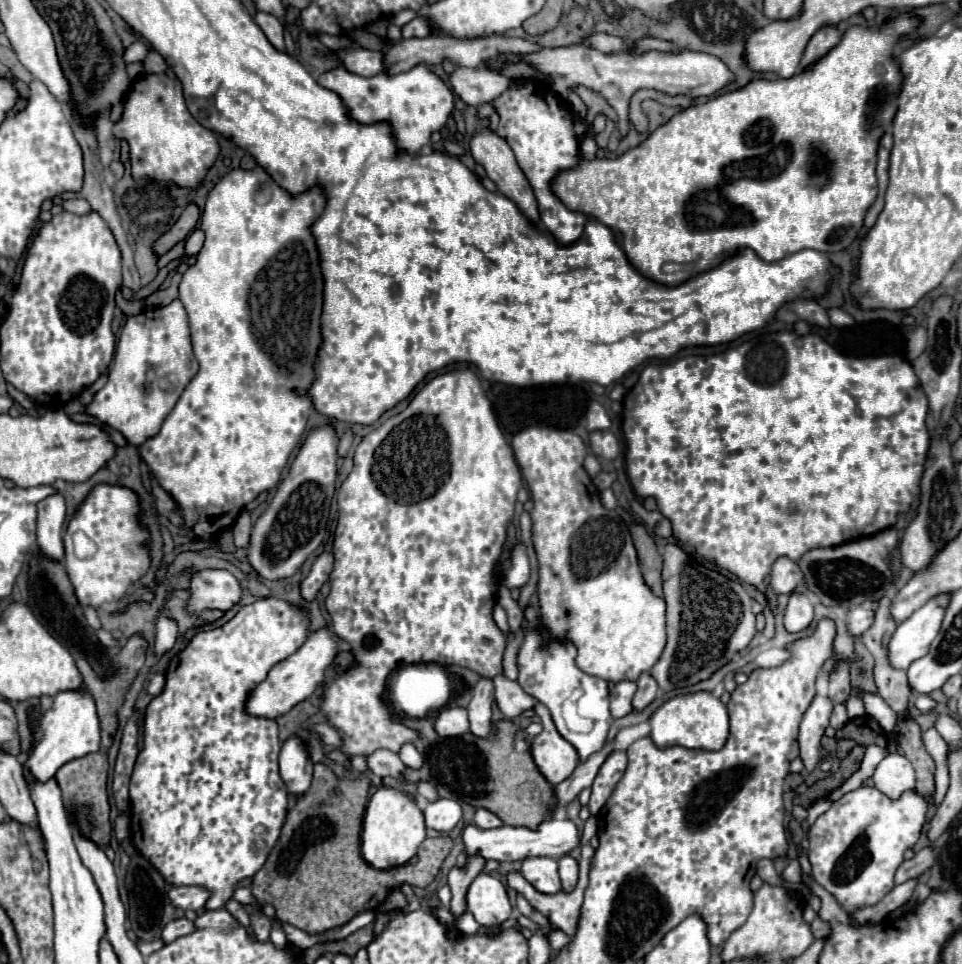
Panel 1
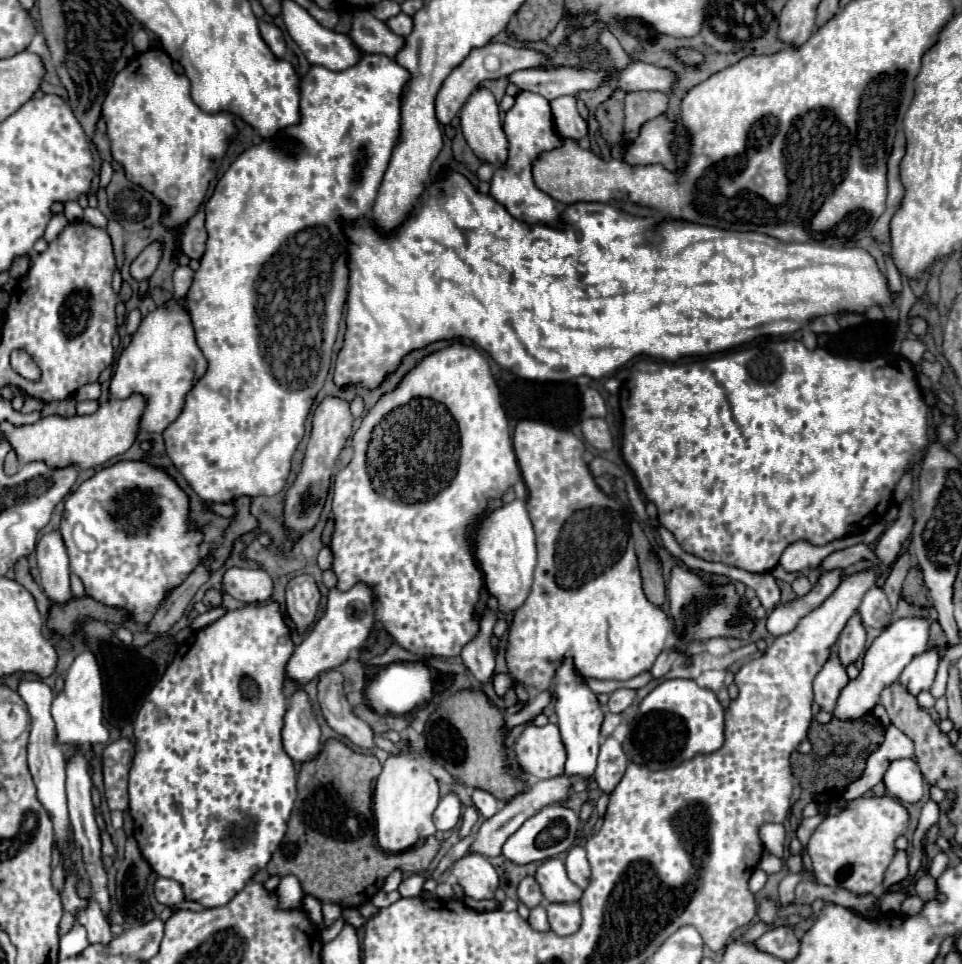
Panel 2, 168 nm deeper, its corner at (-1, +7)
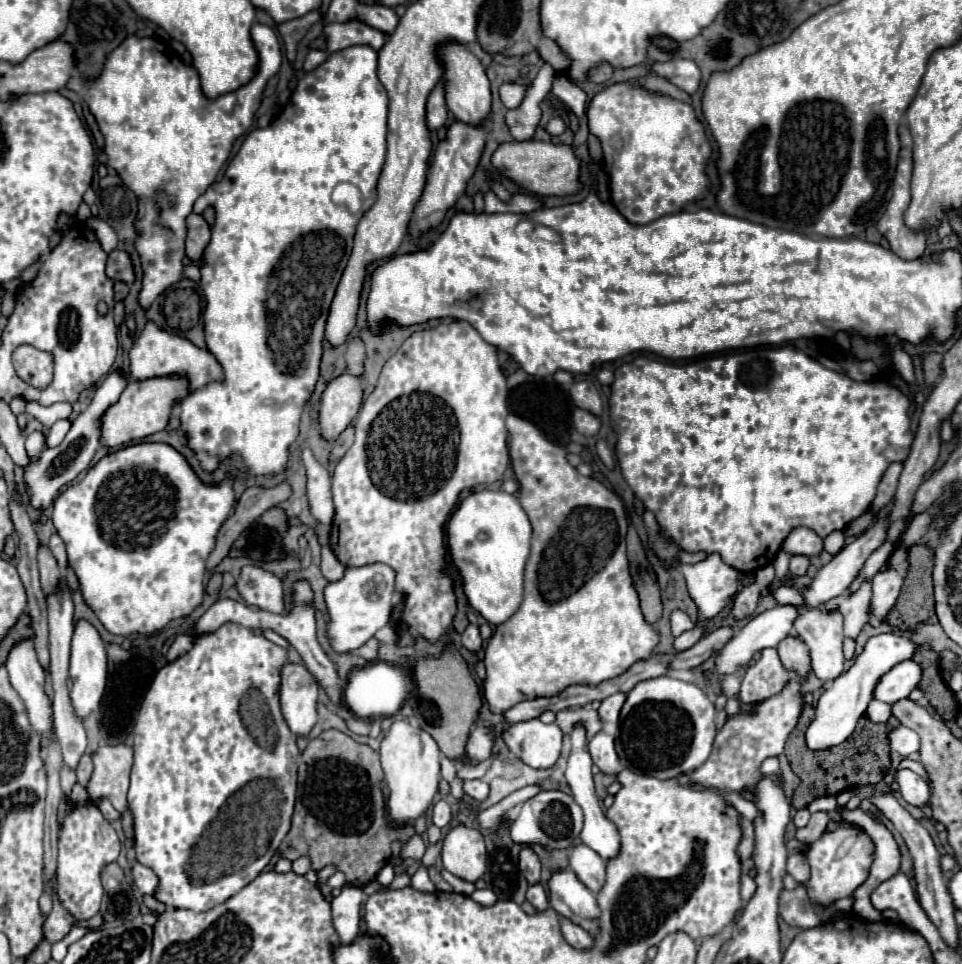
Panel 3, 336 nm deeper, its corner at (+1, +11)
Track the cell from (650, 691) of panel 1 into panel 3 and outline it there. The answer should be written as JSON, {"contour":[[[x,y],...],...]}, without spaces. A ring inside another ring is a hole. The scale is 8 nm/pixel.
{"contour":[[[710,554],[706,560],[698,562],[698,564],[684,564],[678,560],[676,567],[684,574],[686,584],[688,584],[688,592],[690,592],[694,604],[698,606],[698,622],[696,622],[696,626],[692,630],[686,630],[684,634],[680,634],[676,638],[676,642],[674,642],[674,648],[678,652],[682,652],[682,650],[692,648],[704,636],[706,624],[710,620],[714,620],[732,602],[732,598],[738,592],[738,570],[734,570],[732,566],[722,562],[720,554]]]}

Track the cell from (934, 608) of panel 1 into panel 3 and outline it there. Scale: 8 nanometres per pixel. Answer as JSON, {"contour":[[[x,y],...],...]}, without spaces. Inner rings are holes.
{"contour":[[[888,632],[888,634],[878,634],[870,638],[862,654],[856,658],[854,666],[848,672],[840,674],[834,682],[830,682],[824,694],[820,696],[816,704],[816,716],[806,730],[806,746],[810,750],[828,750],[832,746],[842,744],[854,732],[858,718],[866,712],[866,706],[872,700],[874,686],[878,684],[882,674],[886,674],[892,666],[904,660],[910,660],[914,650],[916,650],[916,644],[906,634]]]}

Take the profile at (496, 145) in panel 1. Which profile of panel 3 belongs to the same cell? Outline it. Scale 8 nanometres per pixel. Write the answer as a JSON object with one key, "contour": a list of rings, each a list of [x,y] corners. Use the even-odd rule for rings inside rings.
{"contour":[[[450,42],[450,46],[442,46],[442,66],[446,66],[442,74],[442,84],[446,90],[446,106],[450,112],[472,126],[478,126],[486,120],[492,112],[492,94],[490,94],[490,82],[484,72],[484,66],[480,60],[468,50],[462,42]]]}

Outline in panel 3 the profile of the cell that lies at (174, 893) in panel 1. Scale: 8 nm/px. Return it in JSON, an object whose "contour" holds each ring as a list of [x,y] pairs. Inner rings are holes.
{"contour":[[[134,862],[134,866],[132,866],[132,880],[142,894],[154,894],[158,888],[156,874],[150,868],[142,866],[140,862]]]}

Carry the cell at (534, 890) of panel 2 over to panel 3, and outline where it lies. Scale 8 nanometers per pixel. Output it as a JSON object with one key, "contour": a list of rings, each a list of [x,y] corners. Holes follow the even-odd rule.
{"contour":[[[524,846],[520,850],[520,870],[524,872],[524,876],[530,884],[540,882],[540,860],[530,846]]]}

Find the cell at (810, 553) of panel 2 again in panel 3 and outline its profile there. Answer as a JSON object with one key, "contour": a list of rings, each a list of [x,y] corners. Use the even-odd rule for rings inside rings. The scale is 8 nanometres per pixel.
{"contour":[[[806,526],[794,528],[788,534],[786,542],[782,544],[782,550],[786,550],[788,554],[804,554],[804,556],[818,556],[822,548],[824,548],[822,538]]]}

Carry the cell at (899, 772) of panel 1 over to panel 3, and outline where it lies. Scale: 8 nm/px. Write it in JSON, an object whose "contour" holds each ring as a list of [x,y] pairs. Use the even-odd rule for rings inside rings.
{"contour":[[[912,770],[896,772],[896,780],[900,786],[898,790],[908,804],[922,808],[930,802],[930,784],[924,778],[920,778],[918,774],[914,774]]]}

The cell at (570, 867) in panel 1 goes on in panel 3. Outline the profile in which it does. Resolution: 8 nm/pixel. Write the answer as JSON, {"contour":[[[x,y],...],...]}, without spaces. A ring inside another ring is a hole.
{"contour":[[[578,846],[572,850],[570,856],[570,870],[594,892],[602,888],[602,882],[606,882],[606,862],[588,846]]]}

